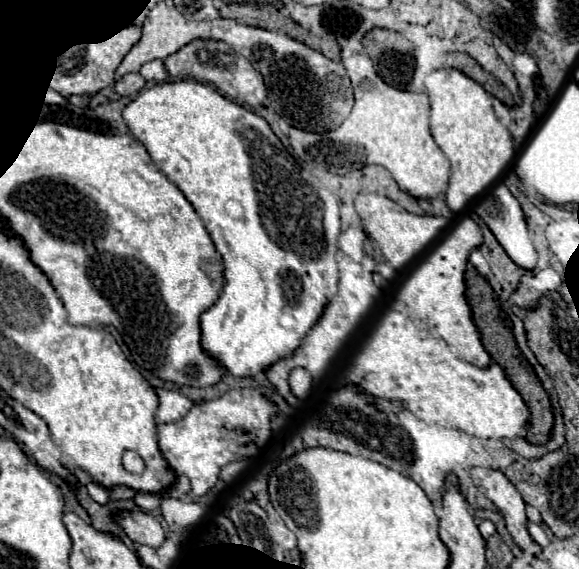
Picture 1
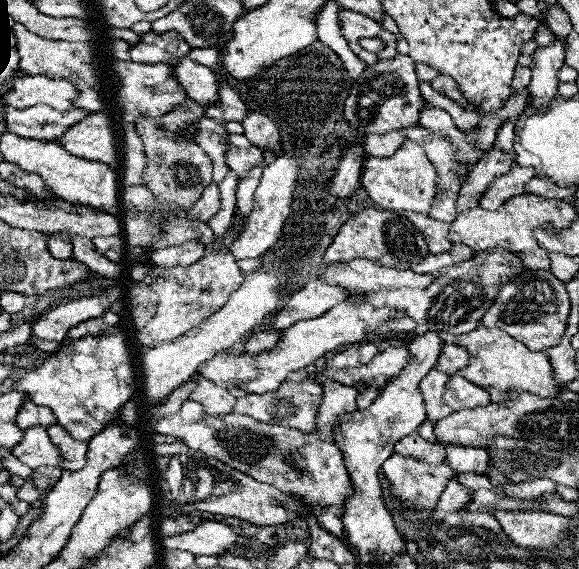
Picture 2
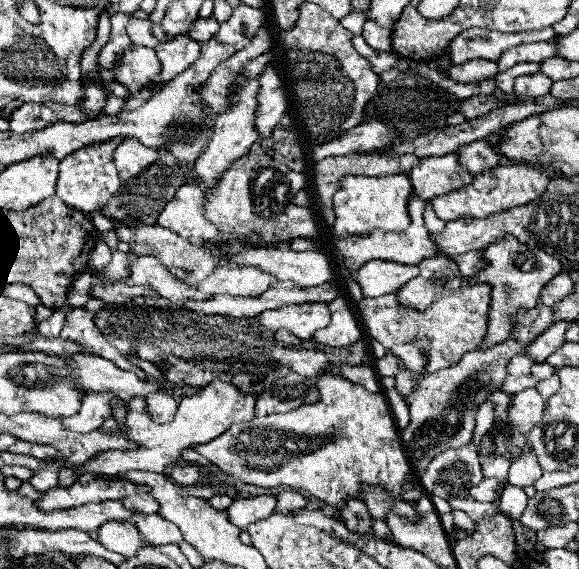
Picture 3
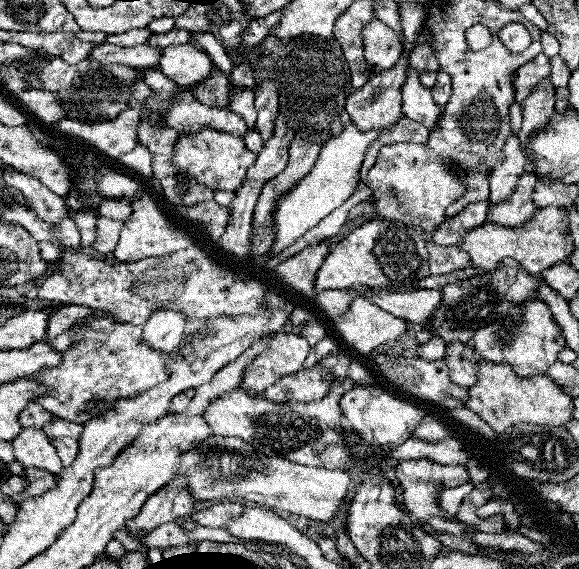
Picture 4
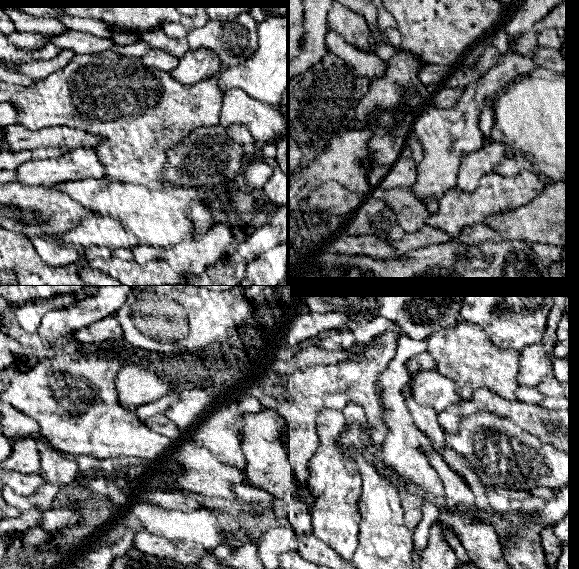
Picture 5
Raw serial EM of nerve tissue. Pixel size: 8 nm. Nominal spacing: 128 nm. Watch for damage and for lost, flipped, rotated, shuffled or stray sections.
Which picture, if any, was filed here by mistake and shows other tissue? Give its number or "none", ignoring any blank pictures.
1

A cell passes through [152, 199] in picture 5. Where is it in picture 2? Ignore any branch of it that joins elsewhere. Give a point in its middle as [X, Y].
[79, 181]

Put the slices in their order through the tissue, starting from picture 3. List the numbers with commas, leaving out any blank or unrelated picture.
3, 5, 2, 4

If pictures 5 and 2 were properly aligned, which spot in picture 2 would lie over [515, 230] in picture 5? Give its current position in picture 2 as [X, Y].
[532, 246]

